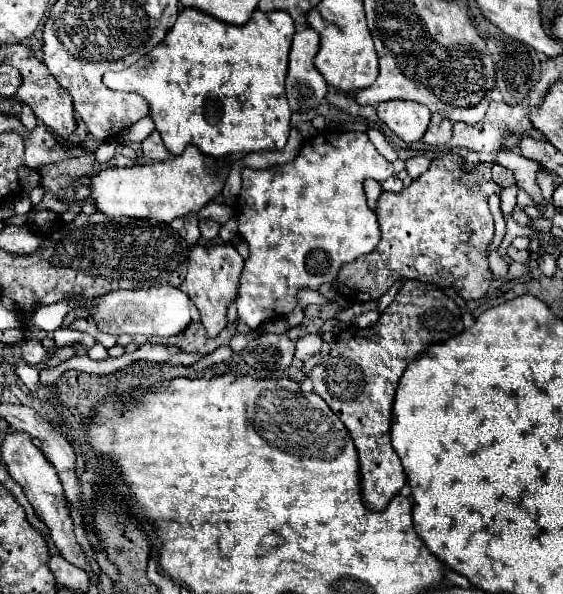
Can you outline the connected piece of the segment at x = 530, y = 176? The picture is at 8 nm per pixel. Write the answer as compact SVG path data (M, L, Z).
M499 151L499 153L495 155L495 159L497 159L499 165L507 167L507 169L513 173L513 177L515 177L515 181L517 181L517 187L523 189L523 191L527 191L527 193L531 195L531 199L539 203L541 206L540 212L543 214L547 201L543 199L541 189L539 189L539 185L537 185L539 163L533 161L533 159L527 159L527 157L523 157L523 155L519 155L519 153L511 153L511 151Z

